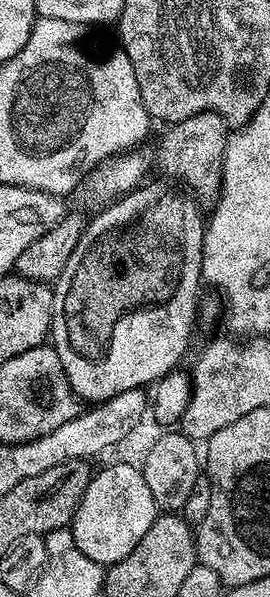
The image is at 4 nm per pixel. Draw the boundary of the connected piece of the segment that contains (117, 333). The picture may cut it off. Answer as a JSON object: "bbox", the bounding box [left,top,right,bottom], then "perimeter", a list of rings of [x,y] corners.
{"bbox":[55,184,206,404],"perimeter":[[[145,184],[107,203],[97,213],[101,214],[87,223],[80,263],[78,258],[76,271],[75,266],[71,271],[72,283],[64,294],[68,346],[55,347],[70,388],[85,403],[99,404],[118,396],[118,392],[151,387],[175,371],[188,350],[192,325],[198,322],[196,297],[202,287],[206,218],[200,215],[201,203],[191,193],[180,190],[159,190]]]}

